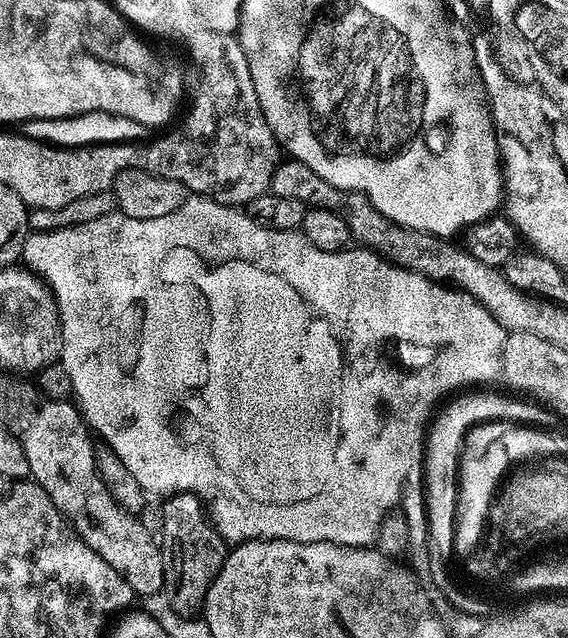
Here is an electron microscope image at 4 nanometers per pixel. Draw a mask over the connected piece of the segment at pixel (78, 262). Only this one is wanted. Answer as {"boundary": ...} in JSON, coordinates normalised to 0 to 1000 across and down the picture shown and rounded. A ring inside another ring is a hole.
{"boundary":[[[326,307],[324,317],[313,324],[313,331],[299,331],[299,337],[278,337],[278,343],[236,343],[220,334],[195,331],[176,342],[158,345],[158,348],[114,353],[106,359],[74,364],[51,364],[42,382],[39,409],[48,420],[77,436],[99,469],[99,486],[106,491],[106,558],[102,567],[123,588],[132,633],[148,658],[155,661],[157,674],[174,690],[178,685],[180,690],[176,691],[195,702],[210,719],[215,719],[217,730],[229,738],[231,745],[236,745],[255,774],[340,773],[347,785],[357,790],[366,815],[380,824],[391,845],[410,856],[423,854],[428,848],[516,848],[518,851],[567,851],[572,848],[590,854],[607,854],[618,861],[653,856],[674,809],[699,796],[697,784],[702,782],[704,771],[711,766],[711,752],[717,751],[718,740],[731,729],[734,734],[745,724],[750,668],[769,639],[771,630],[768,632],[768,627],[773,622],[778,622],[776,625],[787,624],[819,607],[843,605],[847,602],[843,597],[866,597],[871,591],[875,596],[882,589],[880,564],[887,549],[891,519],[831,466],[822,466],[817,459],[794,450],[771,447],[720,422],[688,415],[664,397],[653,397],[651,392],[639,387],[607,387],[595,397],[560,393],[560,387],[553,387],[553,381],[540,378],[533,365],[519,359],[511,362],[470,359],[456,353],[445,340],[437,339],[435,332],[424,331],[417,323],[393,321],[382,315],[373,315],[368,309]]]}

